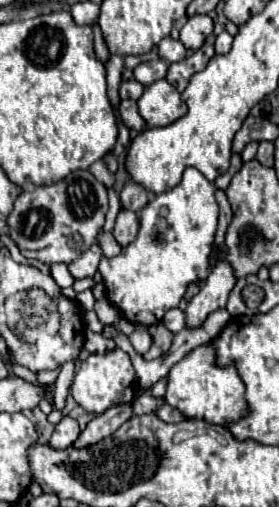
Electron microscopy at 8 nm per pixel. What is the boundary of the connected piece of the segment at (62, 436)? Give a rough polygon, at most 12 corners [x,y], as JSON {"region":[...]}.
{"region":[[71,416],[55,426],[49,444],[67,448],[77,440],[77,420]]}

